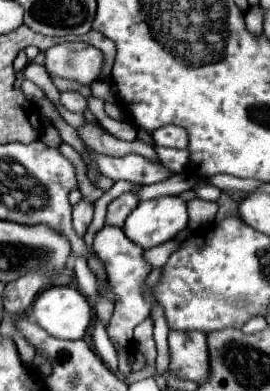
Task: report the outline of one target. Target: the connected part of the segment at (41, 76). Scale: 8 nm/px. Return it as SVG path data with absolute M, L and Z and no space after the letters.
M29 62L27 64L27 68L23 70L23 74L29 78L29 80L33 80L43 92L45 92L45 96L55 104L55 106L61 106L61 94L59 94L59 90L55 88L55 84L51 82L51 78L49 78L49 74L45 72L45 68L43 66L39 66L39 64L35 64L35 62Z

